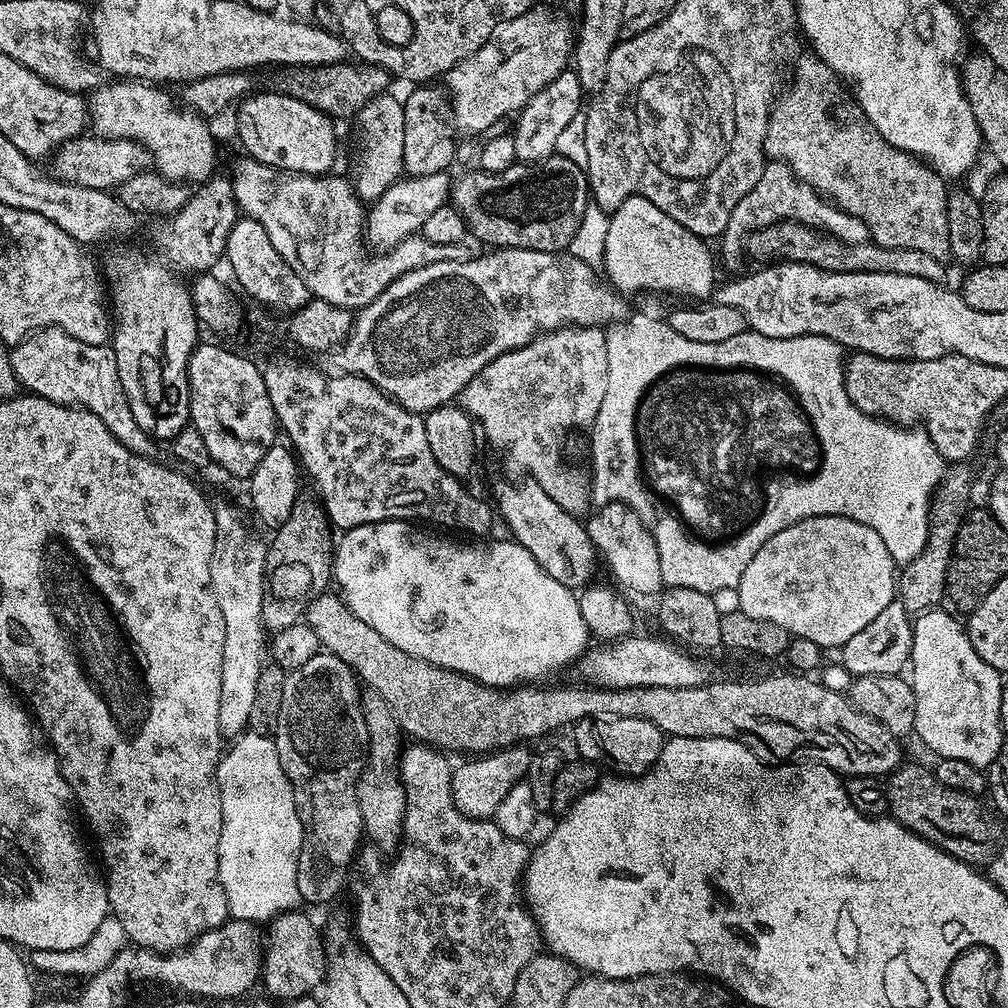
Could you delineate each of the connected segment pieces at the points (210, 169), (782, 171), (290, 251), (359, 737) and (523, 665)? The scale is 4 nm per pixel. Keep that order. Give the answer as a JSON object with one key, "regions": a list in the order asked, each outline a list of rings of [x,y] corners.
{"regions":[[[[134,80],[110,83],[114,84],[101,85],[88,98],[89,125],[99,139],[135,141],[154,154],[157,173],[179,184],[201,184],[215,173],[218,150],[205,117],[176,106],[161,87]]],[[[769,159],[762,170],[762,178],[758,178],[754,190],[750,190],[750,194],[746,194],[746,198],[742,198],[742,202],[738,202],[738,206],[734,206],[730,214],[730,222],[722,237],[724,256],[728,259],[729,266],[732,268],[739,266],[740,252],[742,256],[751,232],[777,224],[780,220],[797,220],[799,224],[809,229],[834,236],[842,242],[866,244],[870,240],[866,222],[854,218],[848,212],[843,212],[839,204],[815,192],[809,184],[796,177],[792,167],[783,160]]],[[[244,158],[232,174],[233,188],[237,209],[247,218],[258,221],[266,230],[271,245],[278,254],[283,256],[285,262],[292,266],[299,274],[302,282],[311,297],[330,305],[349,310],[364,308],[374,300],[390,284],[404,273],[414,269],[418,262],[404,262],[387,252],[378,254],[378,262],[370,262],[364,266],[364,276],[354,276],[354,222],[346,222],[346,185],[350,182],[347,177],[337,174],[323,176],[302,176],[295,173],[284,172],[280,168],[266,166],[264,163],[251,158]]],[[[323,650],[316,653],[314,658],[310,658],[310,662],[302,662],[302,666],[291,669],[287,673],[288,676],[284,680],[284,689],[280,692],[280,713],[276,716],[276,732],[274,731],[274,739],[276,749],[278,750],[278,758],[282,762],[282,770],[286,774],[286,778],[291,782],[294,790],[294,802],[296,809],[300,815],[300,821],[304,827],[304,841],[302,842],[302,850],[298,858],[298,894],[301,901],[308,904],[328,904],[340,892],[340,887],[345,887],[346,877],[349,875],[350,869],[357,859],[358,853],[362,847],[362,837],[365,835],[362,820],[362,813],[358,808],[358,798],[356,797],[356,781],[363,770],[365,760],[365,749],[368,746],[367,724],[364,721],[364,710],[362,707],[362,689],[361,681],[355,672],[346,666],[346,662],[342,662],[330,652]]],[[[406,520],[366,523],[347,529],[334,548],[334,584],[340,587],[339,595],[386,642],[501,690],[523,685],[524,676],[552,676],[589,651],[590,633],[577,593],[542,570],[526,546],[510,538],[470,544],[422,528]]]]}

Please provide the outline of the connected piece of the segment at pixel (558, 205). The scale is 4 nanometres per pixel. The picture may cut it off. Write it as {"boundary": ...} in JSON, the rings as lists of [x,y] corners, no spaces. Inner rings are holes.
{"boundary":[[[552,155],[536,163],[515,162],[501,172],[465,171],[455,177],[451,185],[451,207],[458,210],[464,219],[464,227],[484,244],[492,244],[493,249],[525,248],[539,252],[562,252],[568,249],[582,216],[590,203],[588,174],[583,167],[575,165],[562,155]]]}

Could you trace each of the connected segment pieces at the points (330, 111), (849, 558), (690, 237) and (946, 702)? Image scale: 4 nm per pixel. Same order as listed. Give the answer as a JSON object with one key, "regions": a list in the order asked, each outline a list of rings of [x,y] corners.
{"regions":[[[[361,62],[361,64],[330,64],[327,66],[292,66],[280,70],[276,76],[275,91],[298,98],[302,102],[314,105],[319,112],[339,118],[339,116],[355,117],[358,112],[375,96],[389,91],[390,77],[384,68],[377,64]]],[[[811,516],[802,522],[794,522],[794,526],[786,526],[786,530],[778,530],[778,534],[771,536],[760,547],[758,554],[750,558],[750,566],[746,566],[746,574],[742,574],[738,595],[740,595],[739,611],[750,614],[750,618],[762,618],[766,622],[774,622],[774,626],[782,626],[792,636],[810,638],[810,642],[814,642],[820,648],[836,650],[846,642],[850,642],[850,638],[854,638],[858,630],[865,628],[869,622],[874,622],[874,618],[878,618],[878,614],[882,614],[882,610],[886,610],[886,606],[890,606],[890,602],[897,599],[898,565],[893,560],[890,550],[886,550],[886,542],[882,542],[882,538],[878,538],[878,533],[870,530],[870,526],[862,522],[854,522],[854,518],[845,516]]],[[[631,196],[609,215],[602,268],[608,271],[607,279],[621,294],[669,292],[672,296],[689,296],[692,299],[689,301],[700,302],[711,297],[718,284],[712,252],[704,244],[707,244],[705,237],[695,236],[686,226],[674,222],[654,202]]],[[[937,606],[919,613],[912,625],[914,736],[933,752],[933,757],[958,758],[958,762],[970,762],[970,766],[987,770],[1006,742],[1006,730],[1000,724],[1002,690],[1006,684],[1000,681],[1003,679],[999,670],[978,658],[965,625],[961,621],[959,624],[957,617],[945,608]]]]}

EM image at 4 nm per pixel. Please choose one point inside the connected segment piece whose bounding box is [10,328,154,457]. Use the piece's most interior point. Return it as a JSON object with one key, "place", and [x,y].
{"place":[49,363]}

